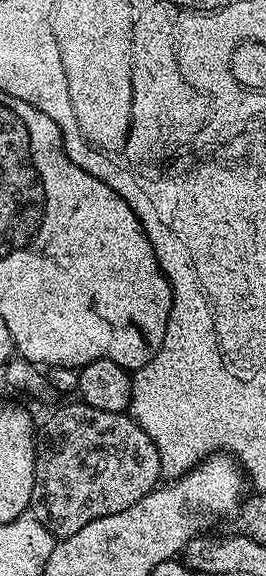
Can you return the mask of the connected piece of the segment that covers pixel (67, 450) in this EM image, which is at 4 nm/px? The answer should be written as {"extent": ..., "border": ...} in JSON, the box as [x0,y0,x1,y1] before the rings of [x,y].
{"extent":[30,401,161,540],"border":[[[73,401],[65,407],[60,407],[48,420],[44,423],[44,428],[39,428],[38,438],[36,440],[36,468],[34,469],[34,485],[32,486],[32,506],[30,514],[47,529],[50,534],[55,535],[57,540],[70,537],[74,533],[78,533],[78,529],[90,525],[90,521],[98,521],[98,517],[110,517],[114,513],[122,513],[122,509],[130,509],[130,505],[134,505],[138,501],[142,501],[142,497],[146,497],[151,491],[156,490],[161,482],[160,474],[160,458],[158,457],[158,449],[154,445],[154,441],[150,441],[150,437],[146,437],[144,430],[138,426],[127,413],[106,413],[106,409],[94,409],[90,405]]]}

